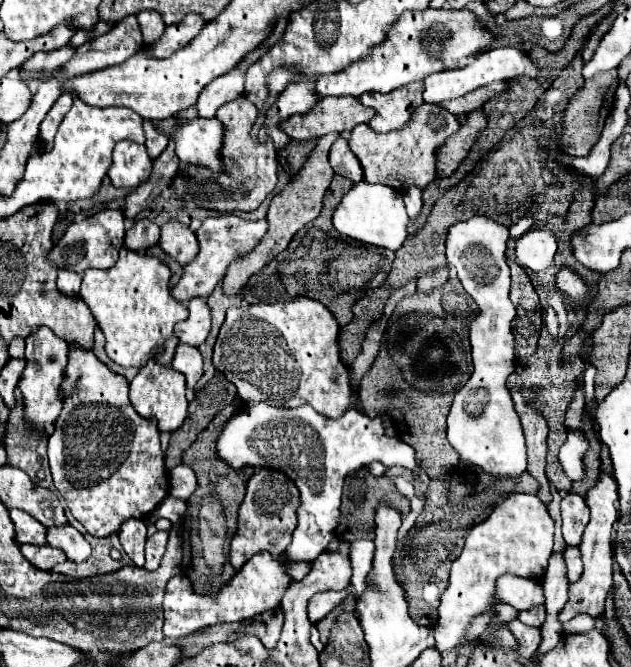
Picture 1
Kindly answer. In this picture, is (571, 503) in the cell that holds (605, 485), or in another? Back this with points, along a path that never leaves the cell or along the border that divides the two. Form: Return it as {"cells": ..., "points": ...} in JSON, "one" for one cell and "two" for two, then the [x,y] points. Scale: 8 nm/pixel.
{"cells":"two","points":[[579,546],[582,543],[582,536],[585,527],[589,524],[590,521],[590,509],[589,506],[586,504],[584,496]]}

